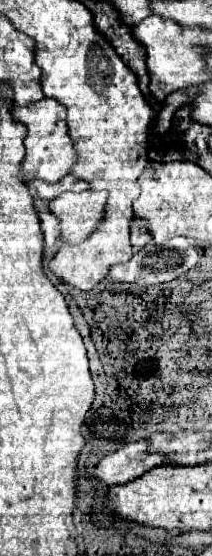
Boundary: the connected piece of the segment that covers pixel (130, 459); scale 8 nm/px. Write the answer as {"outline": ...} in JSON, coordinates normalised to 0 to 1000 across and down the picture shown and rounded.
{"outline":[[[656,791],[495,820],[439,838],[439,856],[505,874],[542,874],[656,860],[741,835],[769,835],[769,824],[750,817],[693,817],[693,791]]]}

